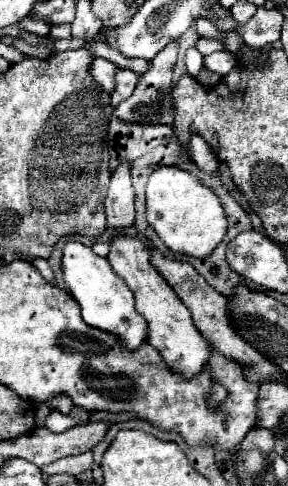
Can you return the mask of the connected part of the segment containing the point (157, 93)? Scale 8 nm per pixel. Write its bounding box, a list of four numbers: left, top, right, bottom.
[115,41,179,125]

